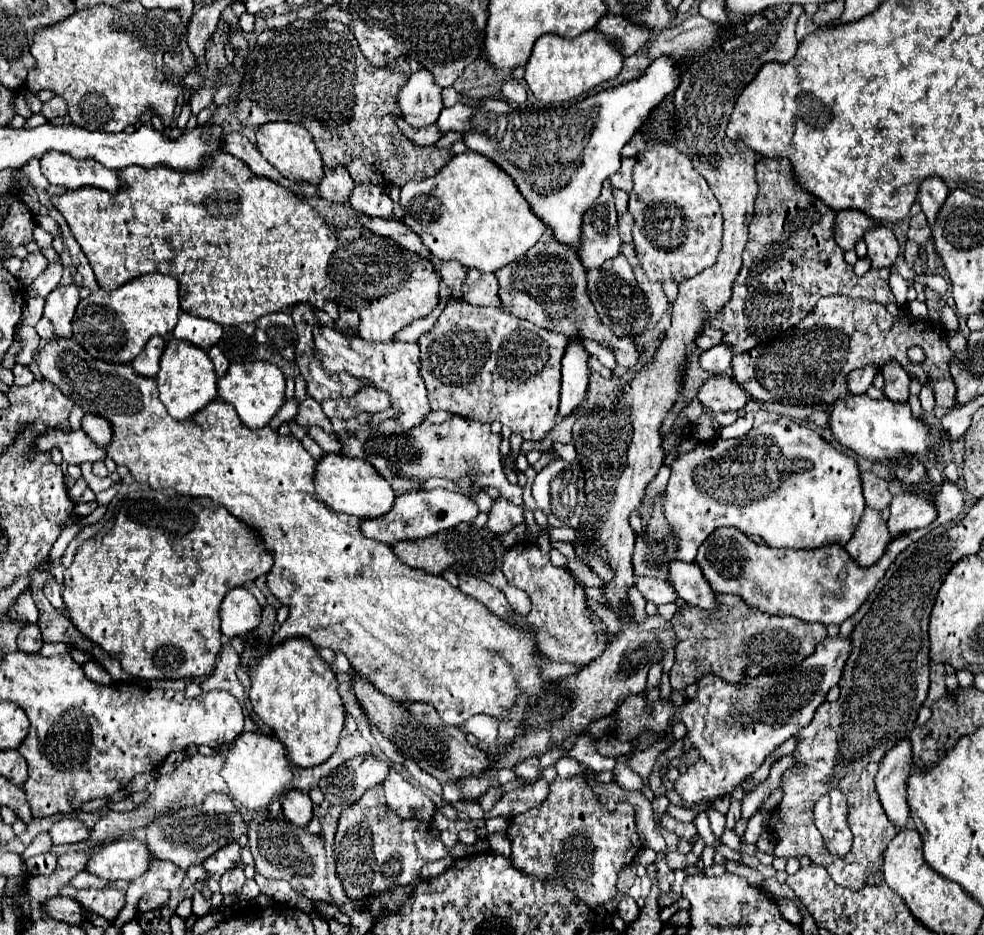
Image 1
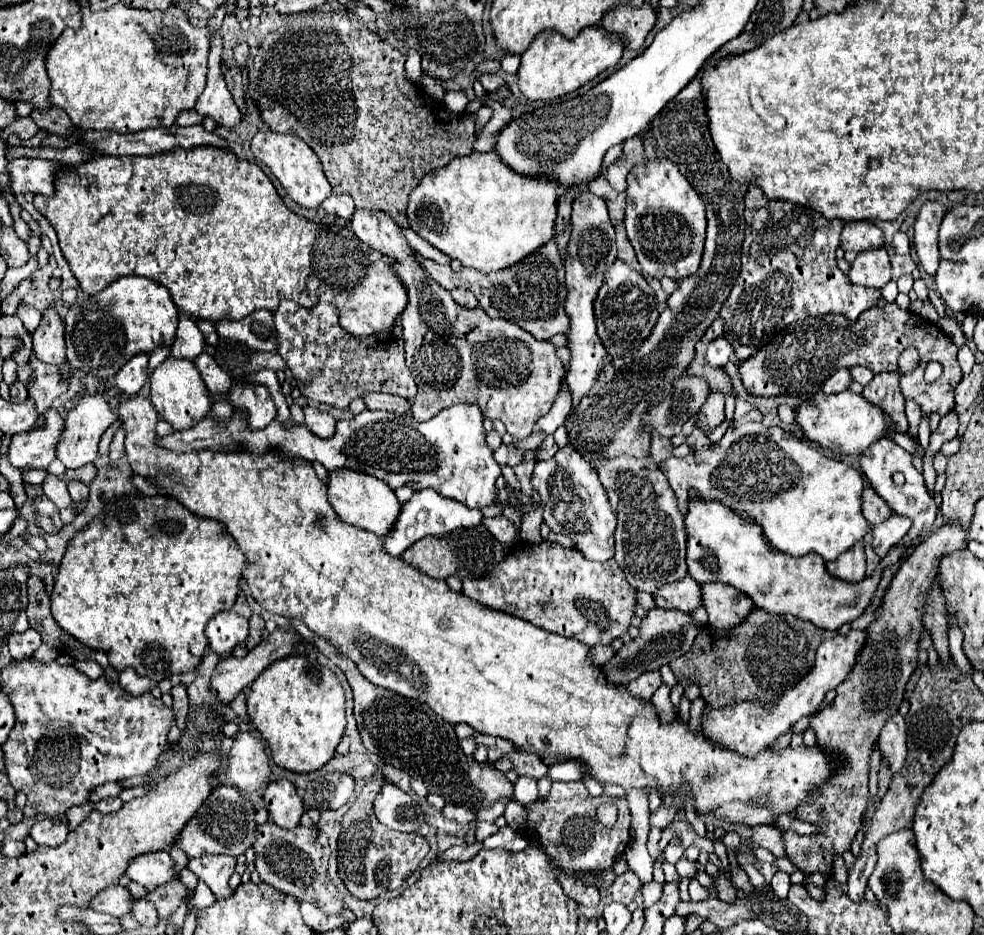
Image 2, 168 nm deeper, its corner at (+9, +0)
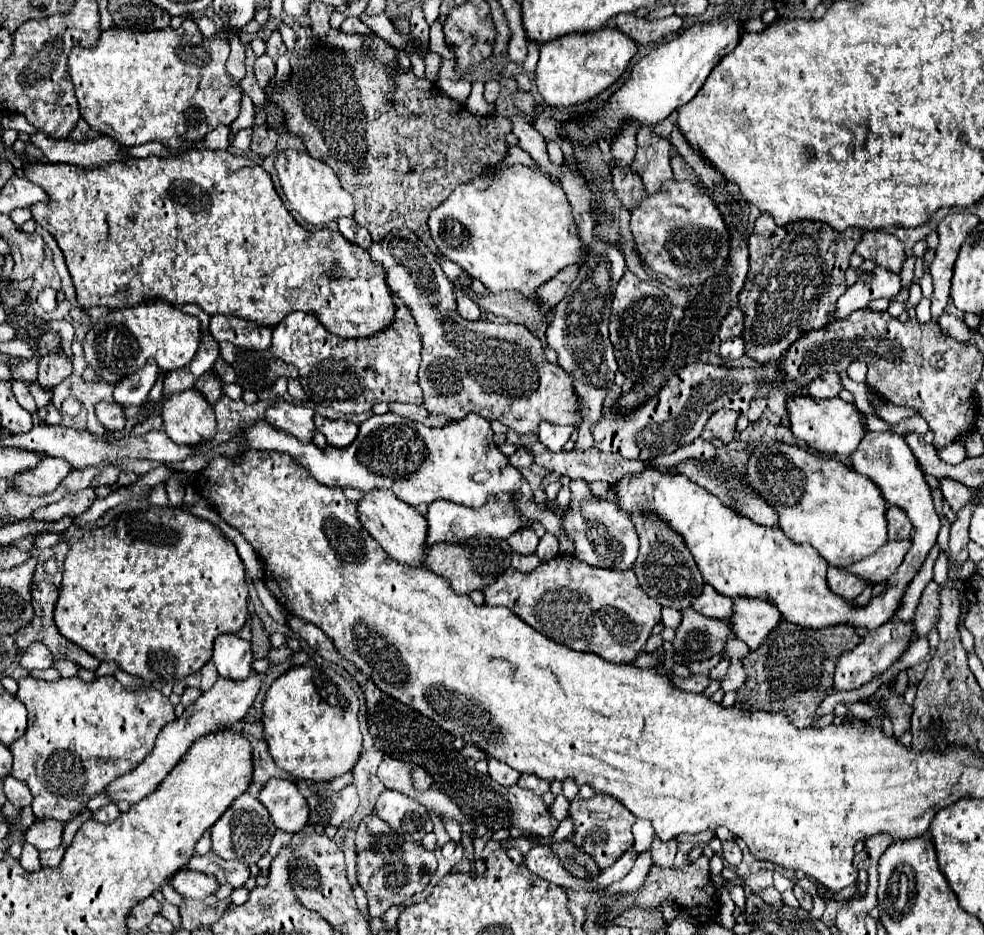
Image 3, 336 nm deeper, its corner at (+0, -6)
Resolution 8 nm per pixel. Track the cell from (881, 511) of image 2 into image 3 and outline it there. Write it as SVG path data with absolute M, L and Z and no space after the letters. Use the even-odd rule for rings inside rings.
M896 506L888 508L886 520L888 520L888 538L890 540L902 540L902 538L912 536L912 524L910 524L906 512L902 512L900 508L896 508Z

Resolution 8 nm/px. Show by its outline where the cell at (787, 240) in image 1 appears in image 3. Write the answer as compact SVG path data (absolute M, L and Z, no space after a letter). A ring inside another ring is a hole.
M762 214L748 238L750 246L750 272L746 284L738 296L738 308L744 312L744 352L758 364L768 364L780 360L782 352L798 338L802 332L818 330L836 320L836 302L848 290L844 272L850 266L850 256L862 236L862 230L848 228L846 232L836 232L828 224L800 220L786 226L778 226L772 216Z

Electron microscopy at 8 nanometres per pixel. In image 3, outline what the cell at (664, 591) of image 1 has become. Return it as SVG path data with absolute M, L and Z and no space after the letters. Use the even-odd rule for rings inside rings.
M704 584L704 590L694 598L692 610L696 610L702 616L726 620L732 612L732 598L718 594L710 584Z

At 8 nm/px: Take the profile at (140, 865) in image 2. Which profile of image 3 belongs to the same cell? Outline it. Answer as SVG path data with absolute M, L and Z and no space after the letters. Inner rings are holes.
M188 868L174 872L174 876L170 876L166 884L172 886L184 898L206 898L218 888L218 882L212 876L202 876L200 872Z

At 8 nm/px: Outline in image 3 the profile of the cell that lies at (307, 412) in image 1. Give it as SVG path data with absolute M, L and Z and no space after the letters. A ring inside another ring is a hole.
M320 414L314 416L314 424L326 436L326 442L330 446L336 446L336 448L348 446L356 438L356 432L358 432L358 426L354 422L330 420L330 418L324 418Z

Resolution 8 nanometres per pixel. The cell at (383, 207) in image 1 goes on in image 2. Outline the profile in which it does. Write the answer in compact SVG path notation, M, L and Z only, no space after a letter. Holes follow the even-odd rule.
M355 210L351 218L351 228L361 242L369 244L371 248L379 250L381 254L393 260L395 274L401 278L401 284L405 286L407 292L407 306L401 314L401 324L405 336L405 360L417 382L417 396L411 410L413 418L419 422L429 420L437 412L453 404L467 402L467 404L477 404L481 408L483 418L501 420L511 436L527 438L533 432L537 420L551 410L561 390L566 367L557 358L555 346L551 342L541 342L533 338L529 332L521 330L513 322L505 322L503 318L489 318L481 308L469 310L457 306L451 294L441 284L433 282L433 278L429 278L425 268L417 264L413 248L407 244L401 228L391 220L389 214L377 210Z

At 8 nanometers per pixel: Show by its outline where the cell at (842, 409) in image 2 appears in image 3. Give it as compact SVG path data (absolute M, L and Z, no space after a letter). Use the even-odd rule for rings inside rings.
M796 396L786 402L788 416L790 416L790 430L796 438L806 442L812 450L838 454L842 458L850 456L858 444L862 442L866 428L860 420L860 412L854 404L844 402L842 398L834 400L814 400L808 396Z

